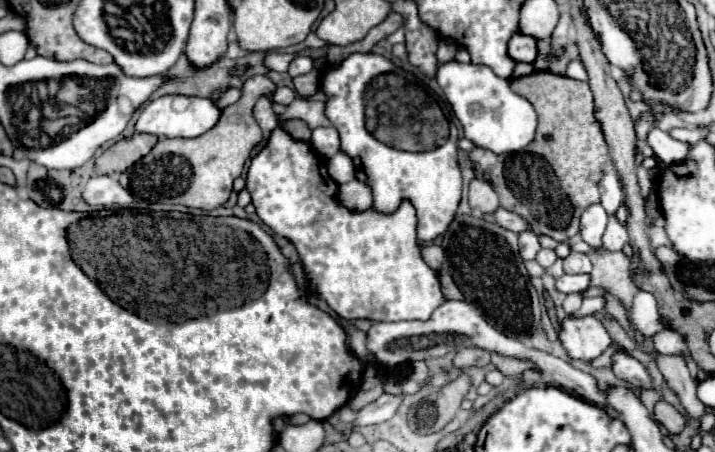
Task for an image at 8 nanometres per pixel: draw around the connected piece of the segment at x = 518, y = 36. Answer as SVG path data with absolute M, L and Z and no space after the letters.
M514 33L512 39L508 41L508 55L516 61L516 63L534 63L536 59L536 41L528 35L522 33Z

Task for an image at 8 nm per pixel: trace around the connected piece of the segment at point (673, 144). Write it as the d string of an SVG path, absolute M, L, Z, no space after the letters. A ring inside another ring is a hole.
M658 127L650 131L648 135L648 145L654 149L656 155L688 155L688 145L672 139L668 133L660 131Z

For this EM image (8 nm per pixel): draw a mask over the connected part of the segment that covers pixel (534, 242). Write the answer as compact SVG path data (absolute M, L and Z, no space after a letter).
M528 229L528 231L522 231L518 235L518 241L520 241L520 255L524 261L530 261L530 259L536 259L538 251L542 249L542 245L538 243L538 235Z

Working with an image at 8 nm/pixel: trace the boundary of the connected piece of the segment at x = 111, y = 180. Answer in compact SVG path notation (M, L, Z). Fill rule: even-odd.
M94 175L86 183L82 197L84 197L84 201L88 205L120 205L120 207L128 207L132 203L132 195L112 175L104 175L104 177Z

